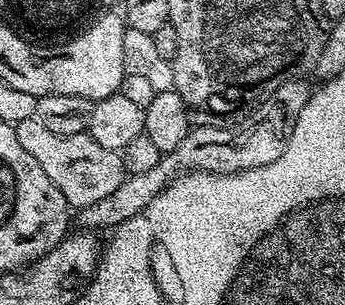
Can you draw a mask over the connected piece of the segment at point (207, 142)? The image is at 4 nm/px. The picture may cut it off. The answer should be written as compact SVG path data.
M296 78L286 80L280 88L270 93L266 101L267 113L263 120L251 120L244 128L214 128L207 124L204 128L192 127L187 133L185 142L177 146L175 152L168 152L149 170L149 174L130 174L109 194L109 198L101 198L101 202L93 202L87 208L78 209L77 215L84 229L114 230L124 224L133 214L139 214L149 206L153 198L163 191L176 176L188 170L206 170L208 172L244 172L246 168L269 166L269 162L277 162L281 154L285 154L285 146L293 134L293 126L311 96L312 85L306 84L306 79Z

